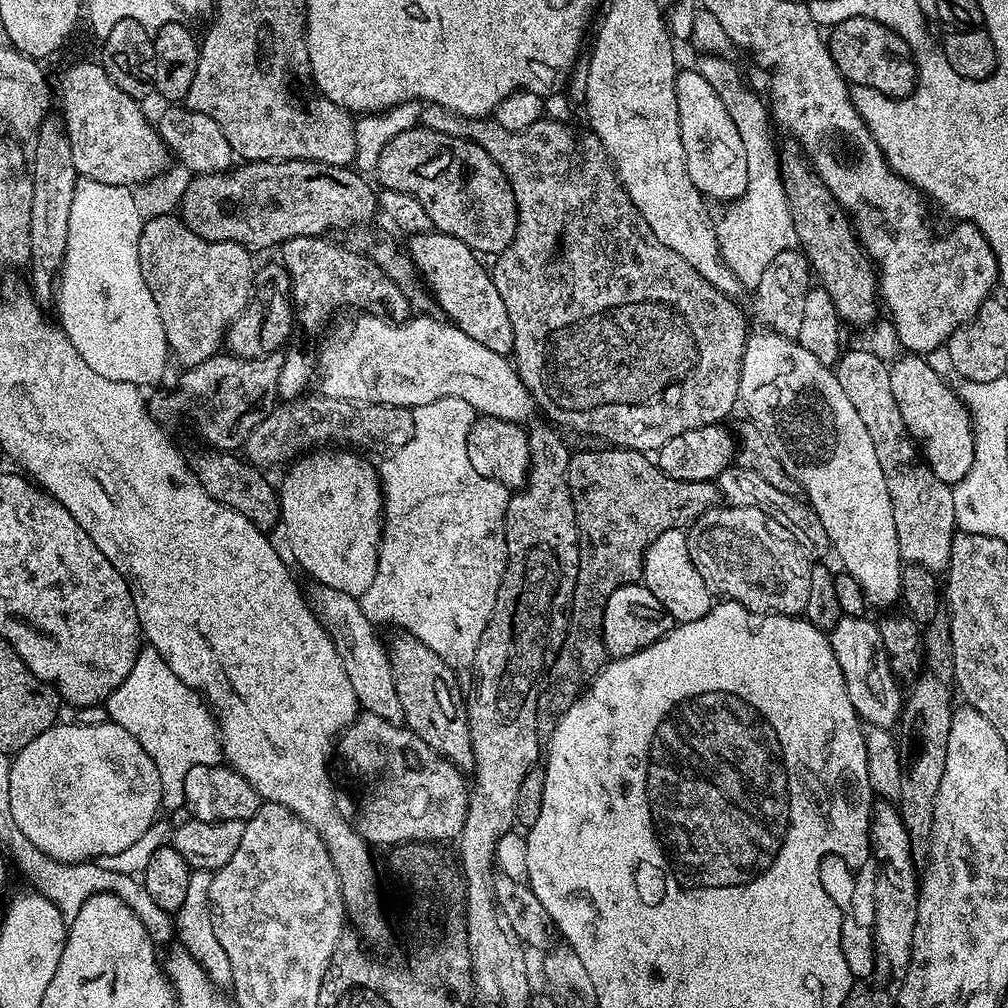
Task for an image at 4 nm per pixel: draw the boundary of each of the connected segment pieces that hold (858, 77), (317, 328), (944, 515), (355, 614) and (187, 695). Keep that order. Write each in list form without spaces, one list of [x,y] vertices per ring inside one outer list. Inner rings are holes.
[[[850,17],[830,28],[826,39],[834,66],[852,86],[866,86],[882,94],[899,98],[908,96],[916,87],[916,63],[910,46],[892,28],[870,18]]]
[[[299,236],[290,238],[279,245],[279,263],[284,265],[290,278],[292,287],[292,306],[294,309],[294,320],[308,332],[320,332],[324,328],[324,323],[335,314],[339,308],[344,308],[347,304],[353,304],[356,310],[364,310],[367,304],[376,304],[375,311],[385,318],[391,318],[396,322],[403,322],[409,319],[408,300],[404,297],[405,289],[396,284],[388,277],[382,269],[376,265],[367,255],[360,252],[351,252],[348,248],[343,248],[340,244],[334,244],[330,238],[323,236]]]
[[[856,348],[853,352],[845,351],[834,365],[838,382],[842,382],[842,390],[846,390],[846,398],[854,402],[854,410],[862,417],[866,430],[870,430],[870,442],[874,442],[874,454],[878,454],[878,463],[882,466],[882,474],[886,474],[886,490],[890,490],[890,502],[894,506],[894,530],[898,534],[898,550],[900,559],[908,564],[917,564],[939,573],[948,568],[950,546],[957,534],[954,518],[954,494],[950,485],[942,482],[934,474],[934,470],[924,463],[918,445],[902,422],[902,414],[898,410],[898,402],[894,402],[894,394],[890,391],[889,365],[880,360],[872,351]]]
[[[323,586],[313,589],[312,596],[310,592],[310,607],[334,642],[342,658],[342,666],[346,666],[346,678],[350,678],[350,686],[354,686],[354,694],[361,709],[370,714],[378,714],[378,718],[386,718],[395,724],[401,723],[404,718],[402,702],[398,702],[398,689],[394,686],[387,647],[383,643],[380,645],[376,637],[377,627],[368,621],[366,614],[362,614],[359,599],[350,594],[342,594],[342,590],[330,590]]]
[[[150,646],[141,647],[130,674],[126,674],[126,682],[108,695],[107,708],[107,719],[133,736],[138,746],[150,754],[154,766],[158,766],[158,782],[162,782],[160,807],[165,813],[185,807],[184,783],[186,774],[190,774],[194,766],[221,763],[220,725],[207,700],[186,686],[186,682],[166,666],[162,654]]]

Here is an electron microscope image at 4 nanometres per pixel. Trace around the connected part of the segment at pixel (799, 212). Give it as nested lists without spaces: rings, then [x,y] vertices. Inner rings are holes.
[[[803,155],[780,157],[780,177],[784,180],[784,193],[790,206],[790,218],[794,218],[796,239],[808,257],[813,273],[820,275],[819,283],[830,296],[834,309],[845,325],[867,329],[875,325],[876,304],[878,308],[878,272],[863,244],[860,243],[856,229],[834,194],[826,186],[812,165]]]

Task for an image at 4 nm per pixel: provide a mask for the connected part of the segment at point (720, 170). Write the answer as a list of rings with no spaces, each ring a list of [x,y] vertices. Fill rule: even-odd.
[[[695,70],[677,71],[676,97],[678,98],[678,126],[682,134],[682,150],[686,154],[686,170],[690,170],[690,182],[709,201],[734,202],[746,190],[746,150],[738,135],[738,126],[726,114],[722,98],[714,86]]]

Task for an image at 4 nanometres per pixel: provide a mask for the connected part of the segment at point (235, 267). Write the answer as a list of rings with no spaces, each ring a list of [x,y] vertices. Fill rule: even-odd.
[[[175,215],[155,217],[153,220],[143,221],[138,238],[138,262],[142,270],[142,278],[146,278],[146,286],[150,286],[150,294],[154,294],[154,306],[158,306],[158,314],[162,318],[162,330],[166,330],[166,342],[168,343],[171,355],[176,356],[188,368],[197,368],[202,362],[206,362],[211,356],[217,355],[221,351],[228,335],[228,325],[238,314],[244,312],[244,307],[248,305],[248,299],[252,297],[252,282],[254,279],[254,260],[253,253],[247,248],[238,246],[234,242],[209,242],[198,234],[194,234],[184,224],[183,220]]]

